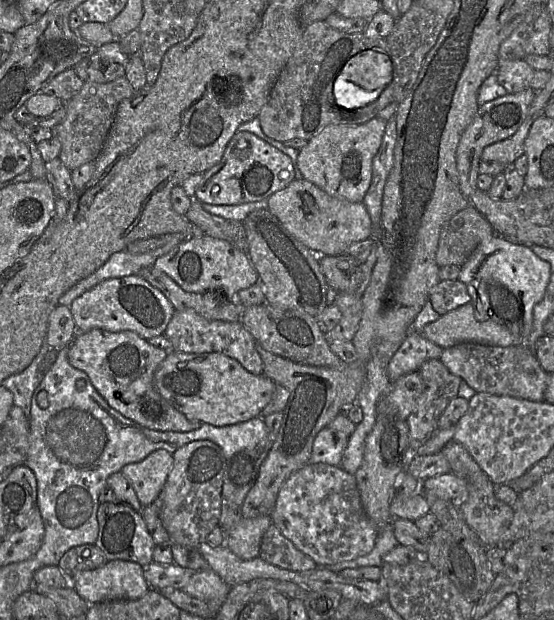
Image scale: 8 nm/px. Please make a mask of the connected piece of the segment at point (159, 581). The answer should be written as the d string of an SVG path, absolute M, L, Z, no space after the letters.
M151 562L144 568L144 576L150 589L182 589L189 581L193 571L173 563L161 564Z

